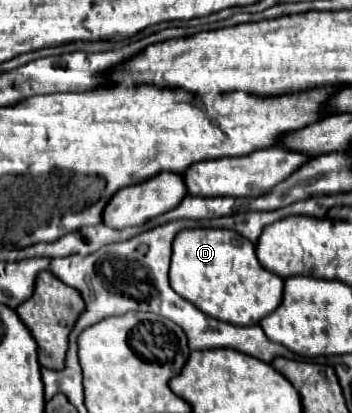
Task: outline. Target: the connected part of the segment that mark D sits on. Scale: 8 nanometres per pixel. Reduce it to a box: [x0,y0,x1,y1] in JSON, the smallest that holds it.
[169,228,283,326]

